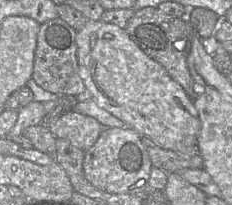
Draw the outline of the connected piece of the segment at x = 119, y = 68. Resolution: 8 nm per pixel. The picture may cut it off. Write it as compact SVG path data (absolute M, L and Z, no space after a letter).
M87 20L76 32L79 75L87 94L96 104L122 120L141 136L149 137L156 145L173 151L188 151L198 144L199 114L193 99L174 81L165 68L148 57L128 36L124 28L101 20Z

